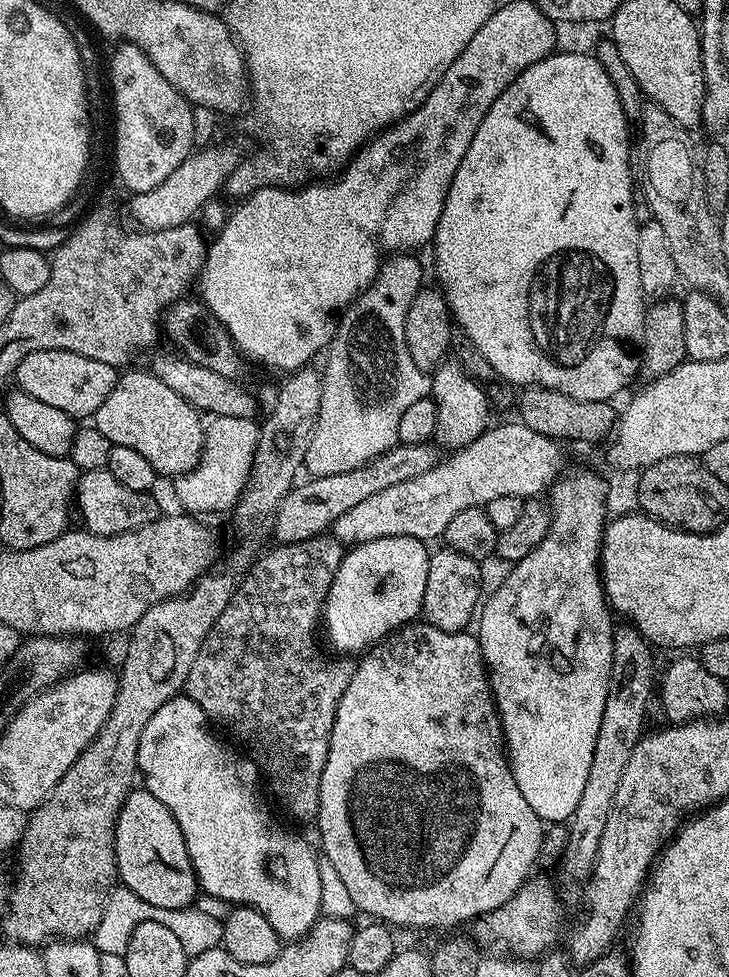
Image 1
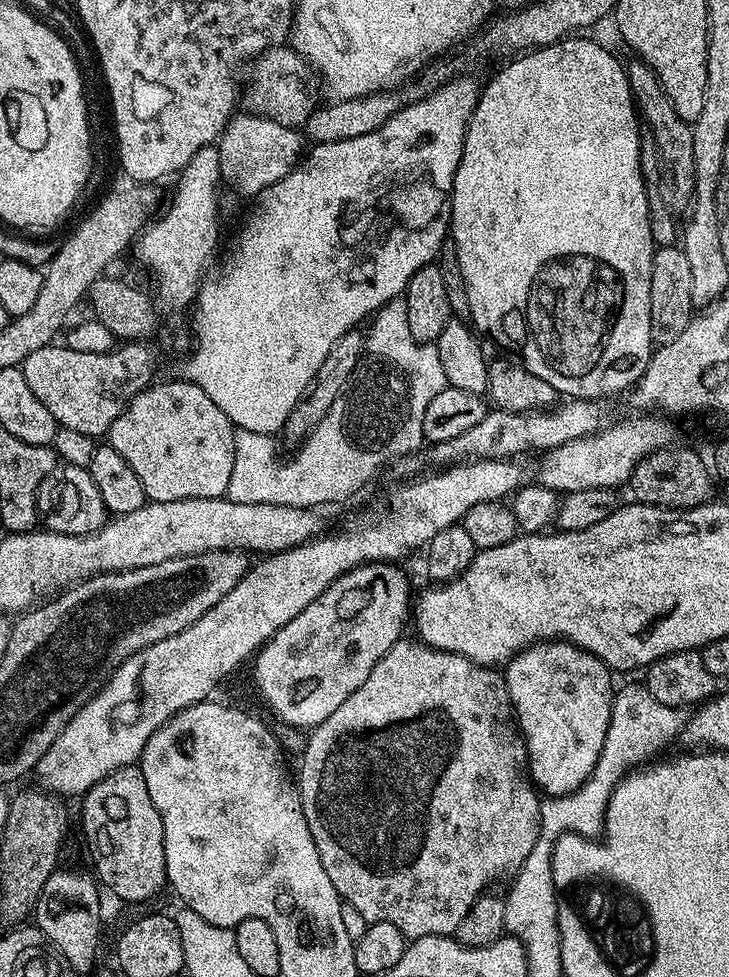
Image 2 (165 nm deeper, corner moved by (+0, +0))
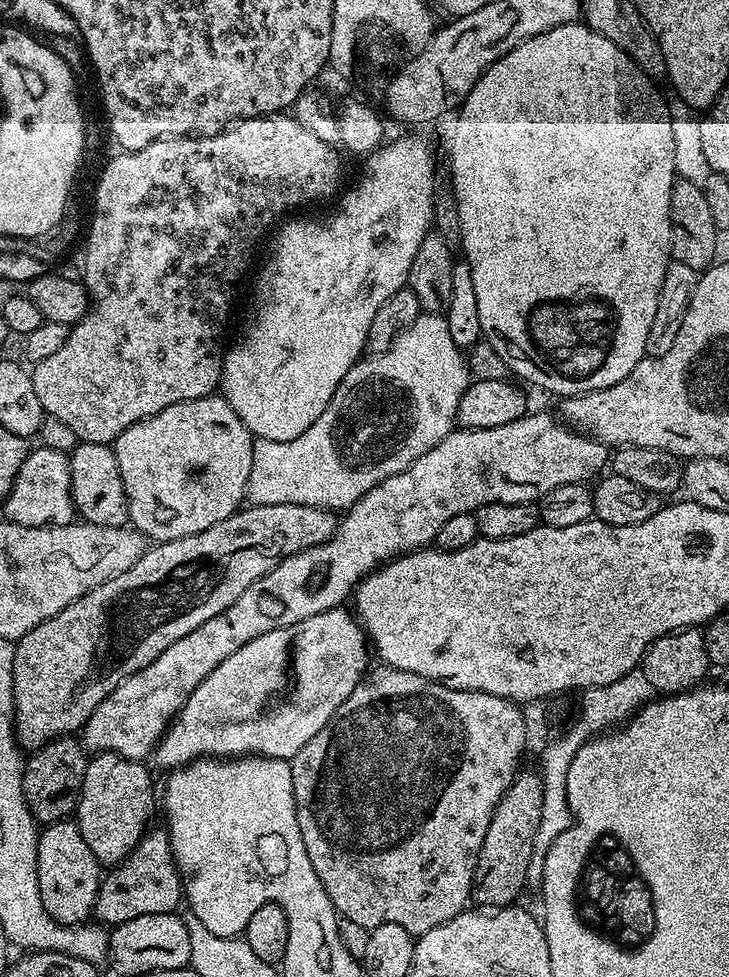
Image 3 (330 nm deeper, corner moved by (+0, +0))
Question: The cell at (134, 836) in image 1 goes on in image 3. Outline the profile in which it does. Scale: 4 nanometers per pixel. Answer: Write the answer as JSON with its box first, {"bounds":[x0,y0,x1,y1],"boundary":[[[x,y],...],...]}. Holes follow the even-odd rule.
{"bounds":[74,752,158,865],"boundary":[[[102,752],[89,759],[74,819],[80,825],[82,838],[86,838],[86,846],[94,850],[94,858],[101,865],[120,864],[149,831],[148,819],[152,807],[157,807],[158,792],[152,789],[152,776],[146,765],[113,752]]]}

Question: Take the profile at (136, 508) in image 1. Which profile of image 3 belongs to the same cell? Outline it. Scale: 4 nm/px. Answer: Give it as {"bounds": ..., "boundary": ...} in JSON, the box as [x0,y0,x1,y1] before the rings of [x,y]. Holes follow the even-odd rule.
{"bounds":[3,446,78,528],"boundary":[[[43,446],[33,447],[26,462],[22,462],[22,470],[18,470],[18,478],[14,478],[10,494],[3,497],[3,519],[10,524],[31,528],[53,528],[73,523],[78,513],[76,504],[72,501],[68,458],[67,452],[50,450]]]}

